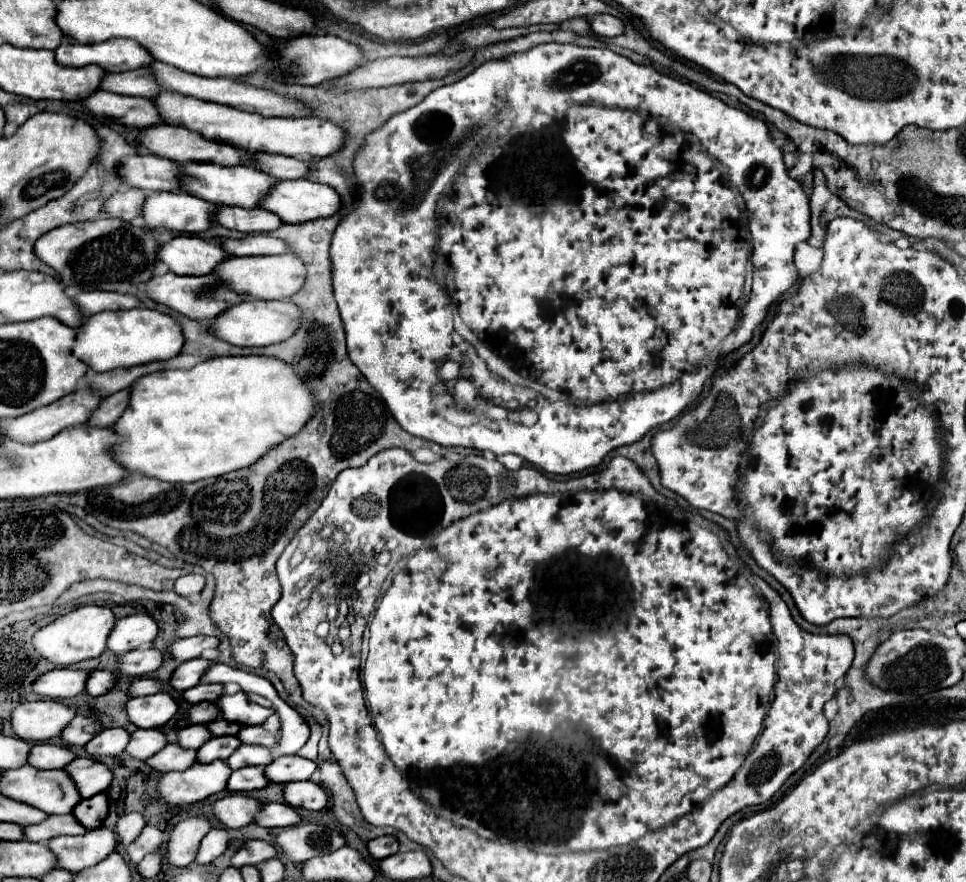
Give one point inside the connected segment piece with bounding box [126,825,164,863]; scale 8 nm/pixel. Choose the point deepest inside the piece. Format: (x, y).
(148, 841)

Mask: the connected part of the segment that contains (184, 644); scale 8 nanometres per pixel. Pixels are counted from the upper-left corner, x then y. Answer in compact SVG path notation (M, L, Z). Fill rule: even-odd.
M186 637L186 639L172 641L168 651L170 651L170 655L172 655L172 659L176 663L182 663L182 661L200 657L202 651L214 649L214 647L218 647L218 639L216 637Z

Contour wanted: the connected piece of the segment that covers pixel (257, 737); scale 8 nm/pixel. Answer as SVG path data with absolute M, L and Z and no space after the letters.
M244 725L244 727L240 727L240 733L236 737L242 743L262 745L266 749L272 749L276 745L276 733L270 733L270 731L262 729L260 725Z

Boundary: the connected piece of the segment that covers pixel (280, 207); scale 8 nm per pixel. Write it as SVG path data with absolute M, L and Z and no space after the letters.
M308 179L278 181L258 203L258 207L276 213L284 223L304 223L340 209L340 197L332 187Z

